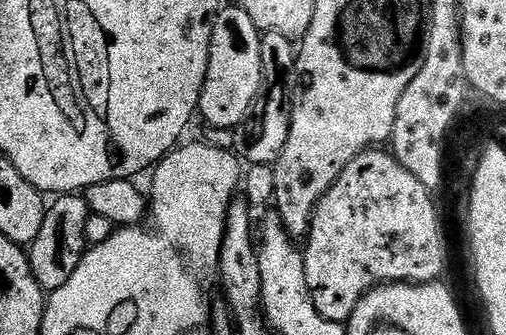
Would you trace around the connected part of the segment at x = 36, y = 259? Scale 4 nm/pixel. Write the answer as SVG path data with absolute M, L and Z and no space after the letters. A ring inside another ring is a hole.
M77 193L55 197L49 203L44 224L40 227L40 236L36 236L36 240L28 247L30 267L43 290L49 292L68 284L68 276L76 272L82 255L88 249L86 225L90 215L85 197Z

